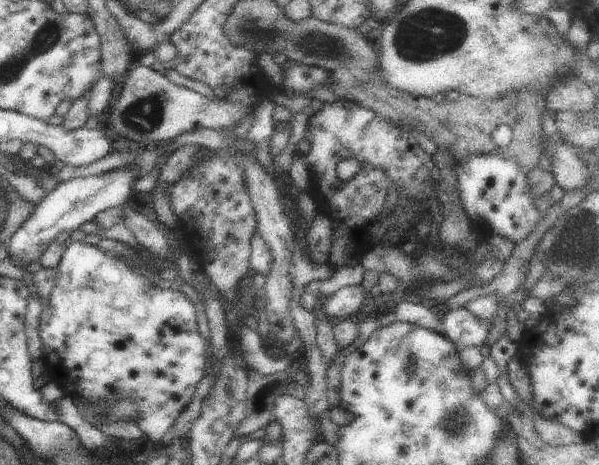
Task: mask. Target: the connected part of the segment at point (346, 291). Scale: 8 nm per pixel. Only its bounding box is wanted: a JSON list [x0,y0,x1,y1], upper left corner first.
[322,284,366,318]

